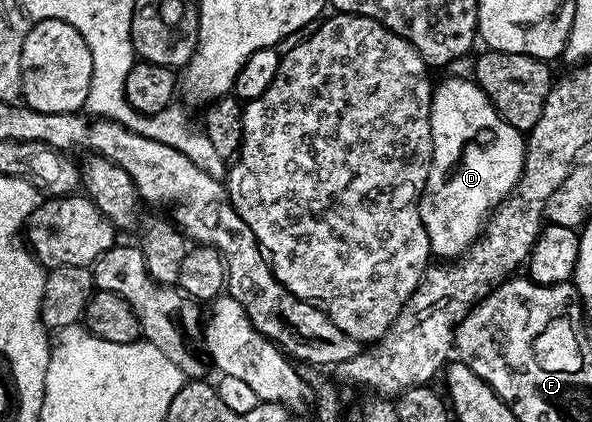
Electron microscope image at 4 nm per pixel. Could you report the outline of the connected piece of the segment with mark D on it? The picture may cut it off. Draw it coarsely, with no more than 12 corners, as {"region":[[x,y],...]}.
{"region":[[475,80],[432,94],[432,257],[459,259],[524,171]]}

